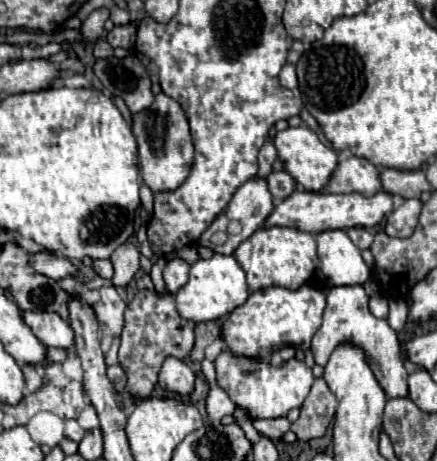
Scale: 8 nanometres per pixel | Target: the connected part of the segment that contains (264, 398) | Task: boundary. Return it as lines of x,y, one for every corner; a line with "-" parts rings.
226,350
214,360
214,364
218,374
218,386
230,396
230,400
238,408
248,410
252,418
280,418
293,408
301,408
314,382
312,370
298,358
290,358
276,368
268,360
246,358

